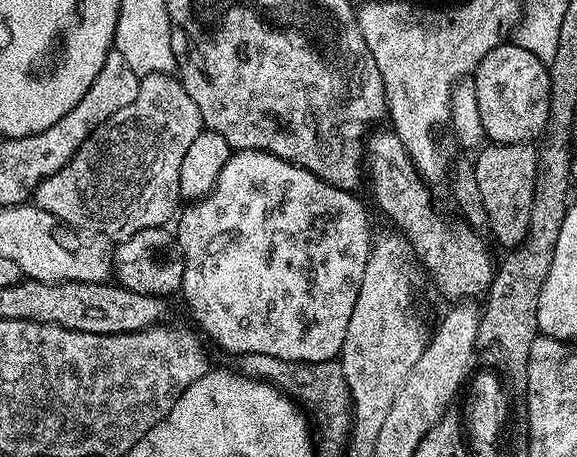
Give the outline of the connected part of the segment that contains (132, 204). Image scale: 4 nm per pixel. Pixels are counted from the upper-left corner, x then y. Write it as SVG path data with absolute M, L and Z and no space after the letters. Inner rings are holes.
M165 72L144 76L137 98L97 126L66 166L36 186L33 203L76 230L130 234L170 225L181 204L181 161L204 128L182 80Z

